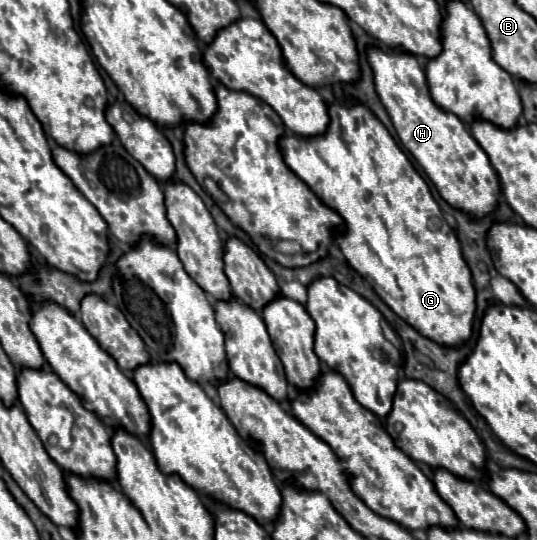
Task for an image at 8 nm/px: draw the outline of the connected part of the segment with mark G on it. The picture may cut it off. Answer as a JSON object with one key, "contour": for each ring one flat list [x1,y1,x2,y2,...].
{"contour":[[340,102,330,104,330,128,316,138,284,136,280,140,286,164,306,186,346,222,346,232,338,236,336,244,350,262,350,266,370,282,374,292,388,304,396,316,416,326,424,338,440,342,440,346,462,346,472,338,476,314,476,290,472,274,462,256,456,234,446,224,440,206,430,194,428,184,414,170,408,156,398,148,380,120,362,104,350,108]]}

